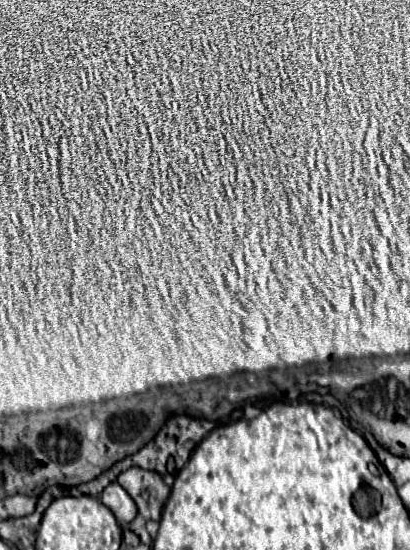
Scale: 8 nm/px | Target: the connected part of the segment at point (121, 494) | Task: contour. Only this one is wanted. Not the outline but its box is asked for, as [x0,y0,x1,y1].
[101,483,137,525]

